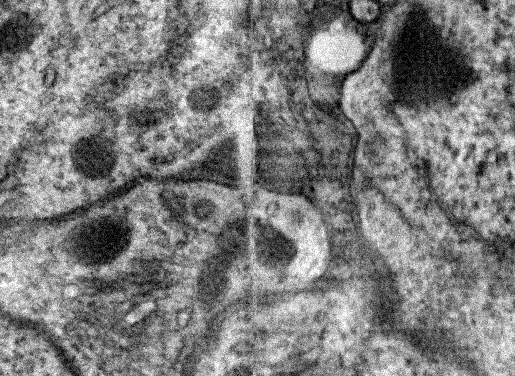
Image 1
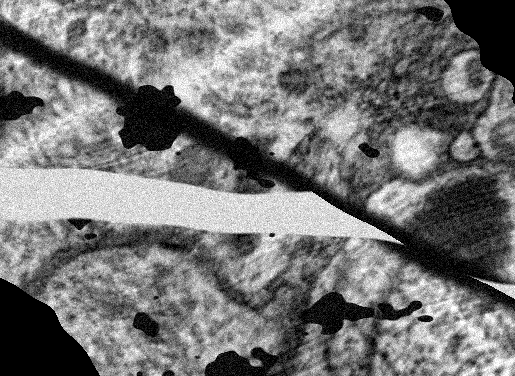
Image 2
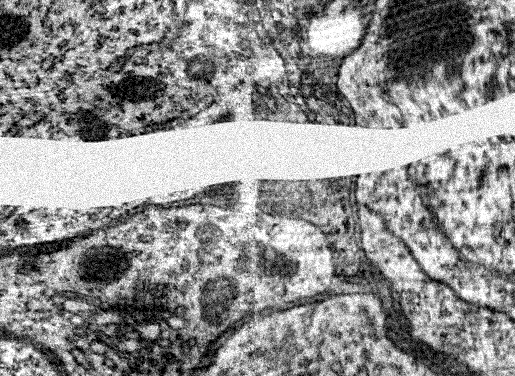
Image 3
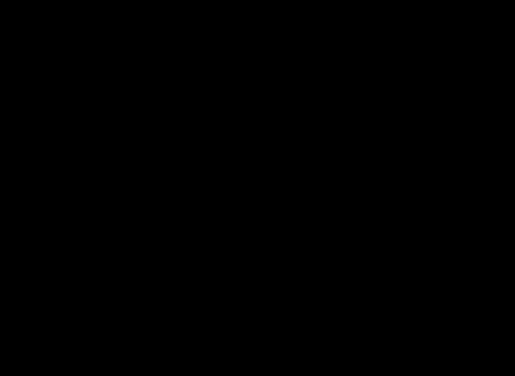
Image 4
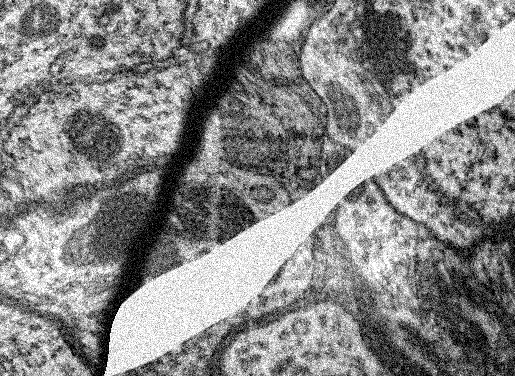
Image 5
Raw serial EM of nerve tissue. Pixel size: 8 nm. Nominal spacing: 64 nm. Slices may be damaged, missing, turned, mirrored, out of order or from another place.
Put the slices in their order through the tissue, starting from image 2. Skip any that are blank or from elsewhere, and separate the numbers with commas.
2, 3, 1, 5

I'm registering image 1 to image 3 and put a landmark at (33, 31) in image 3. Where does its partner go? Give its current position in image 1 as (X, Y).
(34, 42)

